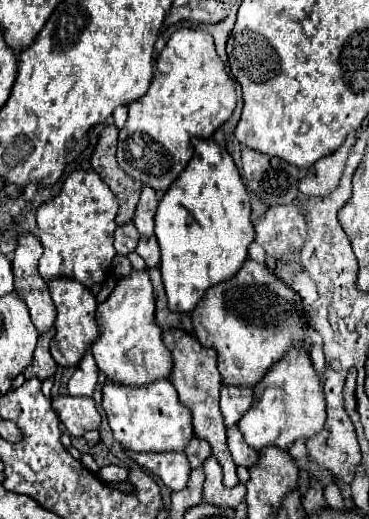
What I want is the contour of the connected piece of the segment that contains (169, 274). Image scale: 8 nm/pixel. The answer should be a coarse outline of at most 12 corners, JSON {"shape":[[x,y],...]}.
{"shape":[[226,148],[194,156],[156,210],[168,308],[190,314],[254,242]]}

